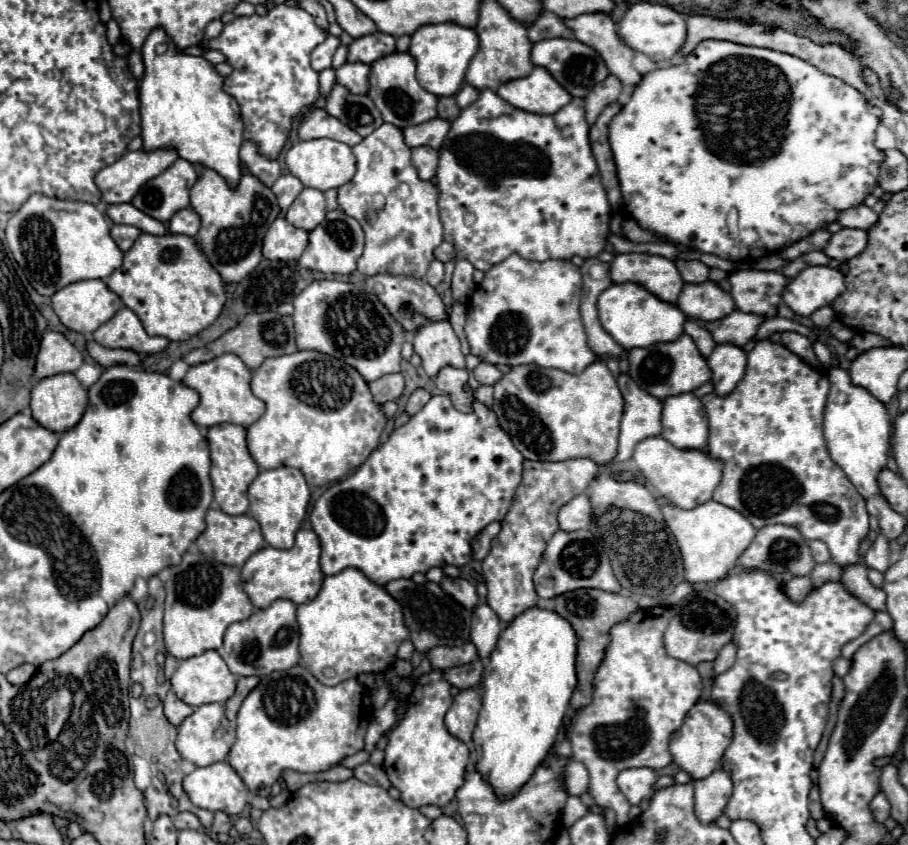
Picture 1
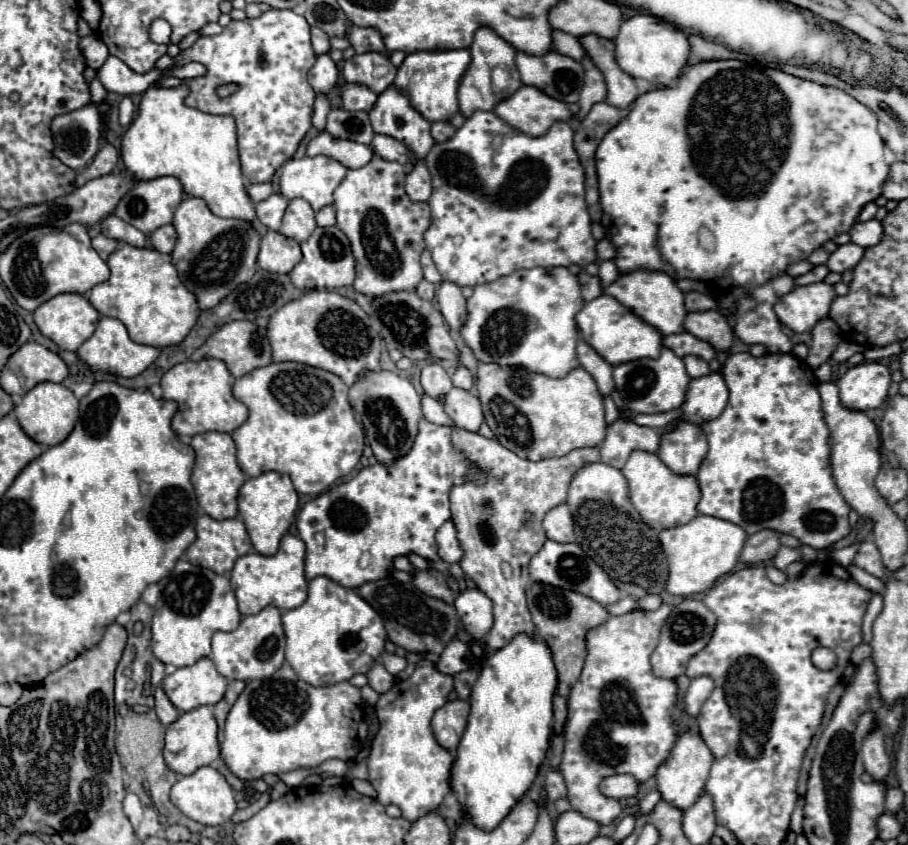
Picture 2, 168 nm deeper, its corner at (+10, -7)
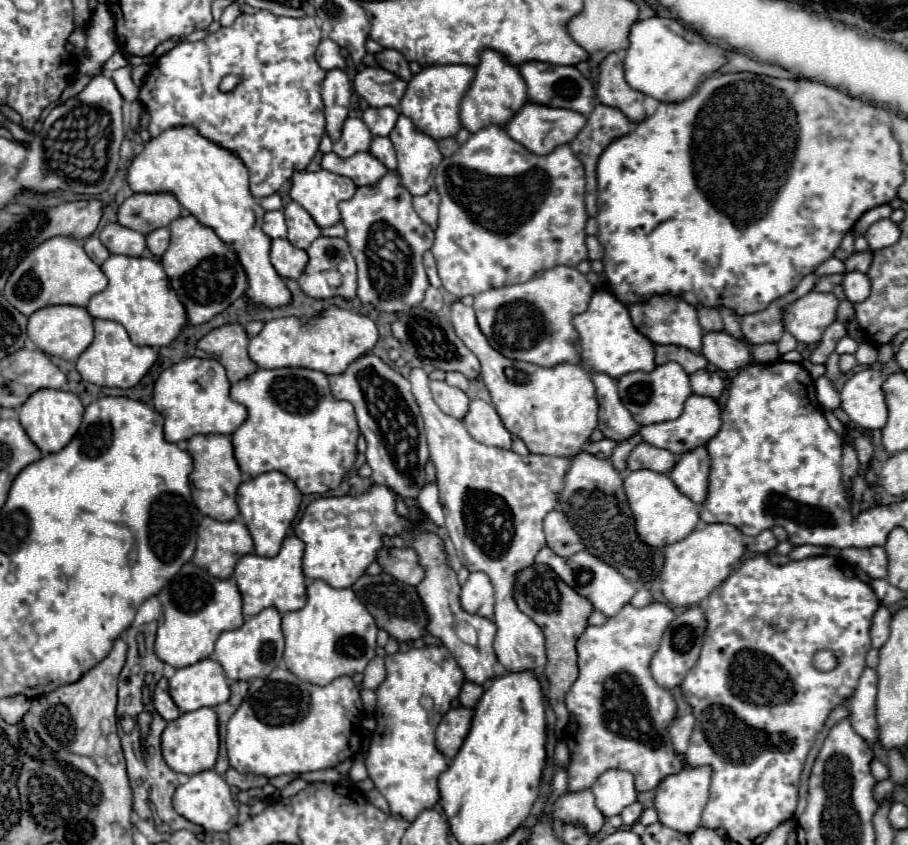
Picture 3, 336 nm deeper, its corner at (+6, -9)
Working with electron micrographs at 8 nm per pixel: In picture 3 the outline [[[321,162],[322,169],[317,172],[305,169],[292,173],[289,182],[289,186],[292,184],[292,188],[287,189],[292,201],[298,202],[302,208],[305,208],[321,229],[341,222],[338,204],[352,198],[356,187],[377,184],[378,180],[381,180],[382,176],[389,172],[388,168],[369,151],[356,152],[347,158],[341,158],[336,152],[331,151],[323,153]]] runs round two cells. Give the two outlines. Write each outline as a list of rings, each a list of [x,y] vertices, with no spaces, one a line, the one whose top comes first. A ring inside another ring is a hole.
[[[331,151],[323,153],[321,162],[322,169],[351,178],[356,187],[377,184],[389,172],[369,151],[356,152],[347,158],[341,158]]]
[[[306,169],[297,170],[292,173],[289,186],[291,184],[292,188],[290,190],[287,189],[290,198],[293,202],[298,202],[302,208],[305,208],[321,229],[341,222],[338,204],[343,202],[343,200],[352,198],[356,192],[356,184],[354,184],[351,178],[324,169],[318,170],[317,172],[310,172],[310,170]]]

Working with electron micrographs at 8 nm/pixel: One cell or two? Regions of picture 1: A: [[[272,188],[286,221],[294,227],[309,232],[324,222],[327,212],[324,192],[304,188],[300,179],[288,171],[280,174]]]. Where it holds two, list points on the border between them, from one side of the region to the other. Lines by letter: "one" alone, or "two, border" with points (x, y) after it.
A: two, border (303, 187), (293, 201), (283, 214)

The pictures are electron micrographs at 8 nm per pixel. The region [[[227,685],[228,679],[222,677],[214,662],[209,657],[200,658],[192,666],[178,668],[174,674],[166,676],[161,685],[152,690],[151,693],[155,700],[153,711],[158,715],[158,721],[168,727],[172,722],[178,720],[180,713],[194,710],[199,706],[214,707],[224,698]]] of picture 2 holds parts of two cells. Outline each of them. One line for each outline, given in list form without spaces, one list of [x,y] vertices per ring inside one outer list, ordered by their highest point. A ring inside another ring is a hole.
[[[209,657],[192,666],[178,668],[162,680],[162,689],[180,713],[199,706],[214,707],[224,698],[228,679],[222,677]]]
[[[158,685],[151,693],[155,700],[153,711],[158,715],[158,721],[161,722],[163,726],[168,727],[172,722],[178,720],[180,711],[170,702],[170,699],[162,689],[162,685]]]

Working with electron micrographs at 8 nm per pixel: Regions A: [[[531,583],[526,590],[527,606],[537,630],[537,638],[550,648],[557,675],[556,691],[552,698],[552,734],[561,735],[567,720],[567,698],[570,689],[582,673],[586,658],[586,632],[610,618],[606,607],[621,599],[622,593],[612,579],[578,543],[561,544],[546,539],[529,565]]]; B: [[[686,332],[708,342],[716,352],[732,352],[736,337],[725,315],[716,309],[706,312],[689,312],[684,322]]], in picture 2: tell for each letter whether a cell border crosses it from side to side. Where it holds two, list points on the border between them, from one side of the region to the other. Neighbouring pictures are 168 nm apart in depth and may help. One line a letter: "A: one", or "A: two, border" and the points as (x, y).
A: two, border (531, 581), (548, 582), (560, 588), (583, 593), (605, 607)
B: one

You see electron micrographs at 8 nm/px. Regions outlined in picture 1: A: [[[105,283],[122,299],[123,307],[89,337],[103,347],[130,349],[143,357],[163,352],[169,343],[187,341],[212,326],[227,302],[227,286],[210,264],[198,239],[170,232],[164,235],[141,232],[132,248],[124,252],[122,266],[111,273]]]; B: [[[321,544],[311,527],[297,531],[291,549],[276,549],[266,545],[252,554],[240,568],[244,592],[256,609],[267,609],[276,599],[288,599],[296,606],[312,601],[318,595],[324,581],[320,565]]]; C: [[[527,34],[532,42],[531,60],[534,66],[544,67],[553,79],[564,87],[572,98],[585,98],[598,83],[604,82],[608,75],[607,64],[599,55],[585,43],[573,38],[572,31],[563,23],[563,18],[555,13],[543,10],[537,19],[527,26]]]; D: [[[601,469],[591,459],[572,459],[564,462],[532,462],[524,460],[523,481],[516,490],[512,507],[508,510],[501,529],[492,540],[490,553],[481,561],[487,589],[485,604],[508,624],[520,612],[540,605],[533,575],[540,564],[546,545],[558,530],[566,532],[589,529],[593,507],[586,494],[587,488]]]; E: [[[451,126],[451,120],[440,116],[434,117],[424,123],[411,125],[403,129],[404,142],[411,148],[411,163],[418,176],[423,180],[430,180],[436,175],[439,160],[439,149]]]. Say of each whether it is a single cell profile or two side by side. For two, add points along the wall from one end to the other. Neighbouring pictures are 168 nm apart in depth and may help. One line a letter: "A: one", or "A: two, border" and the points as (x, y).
A: two, border (123, 306), (128, 306), (139, 317), (143, 326), (150, 334), (163, 335), (171, 341)
B: one
C: two, border (572, 38), (544, 38), (537, 40), (533, 44)
D: two, border (585, 493), (580, 493), (569, 500), (557, 512), (556, 520), (559, 529)
E: two, border (411, 148), (413, 146), (425, 145), (438, 152)

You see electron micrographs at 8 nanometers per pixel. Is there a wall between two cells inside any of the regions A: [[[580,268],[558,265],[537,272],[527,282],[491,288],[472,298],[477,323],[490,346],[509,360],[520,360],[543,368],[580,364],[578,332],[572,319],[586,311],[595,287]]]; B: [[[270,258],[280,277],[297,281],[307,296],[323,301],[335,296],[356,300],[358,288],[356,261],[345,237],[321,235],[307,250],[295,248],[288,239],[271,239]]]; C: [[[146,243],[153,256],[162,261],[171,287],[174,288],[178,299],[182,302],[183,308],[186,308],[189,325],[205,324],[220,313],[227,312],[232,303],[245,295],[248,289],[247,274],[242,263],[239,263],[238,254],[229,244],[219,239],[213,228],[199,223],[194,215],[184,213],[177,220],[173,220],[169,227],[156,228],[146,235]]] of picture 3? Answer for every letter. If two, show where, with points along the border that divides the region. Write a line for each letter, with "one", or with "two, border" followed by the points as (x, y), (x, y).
A: one
B: two, border (305, 250), (308, 261), (297, 280)
C: two, border (169, 227), (169, 243), (160, 259)

